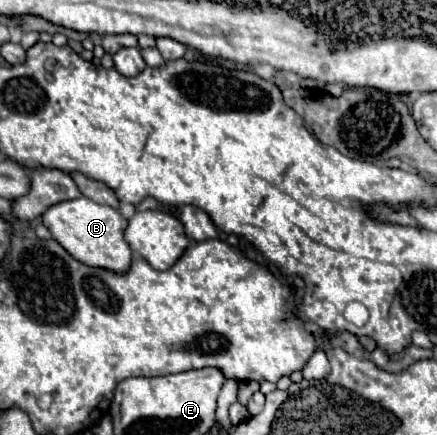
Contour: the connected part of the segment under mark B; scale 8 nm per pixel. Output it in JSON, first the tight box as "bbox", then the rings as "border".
{"bbox":[42,196,132,274],"border":[[[86,196],[60,202],[42,214],[44,226],[52,232],[54,240],[76,260],[92,268],[104,268],[116,274],[126,274],[132,264],[132,250],[124,240],[128,220],[108,204],[98,204]]]}

